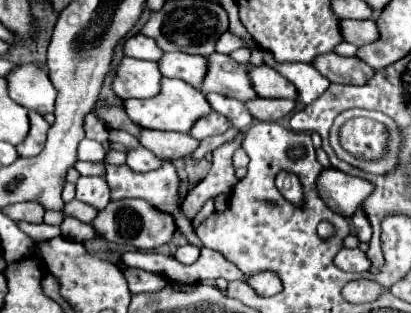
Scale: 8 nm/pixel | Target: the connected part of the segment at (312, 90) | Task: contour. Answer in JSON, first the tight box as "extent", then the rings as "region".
{"extent":[264,51,330,105],"region":[[[264,51],[264,63],[270,65],[270,67],[274,67],[276,71],[280,71],[282,77],[290,79],[290,83],[298,91],[298,99],[296,101],[302,103],[302,105],[310,105],[330,85],[330,81],[322,79],[322,75],[316,73],[316,69],[312,65],[304,65],[304,63],[280,63],[268,51]]]}

